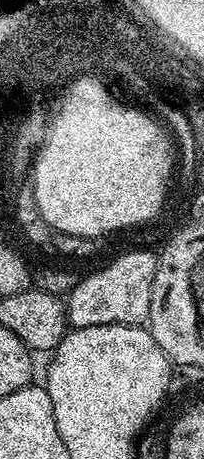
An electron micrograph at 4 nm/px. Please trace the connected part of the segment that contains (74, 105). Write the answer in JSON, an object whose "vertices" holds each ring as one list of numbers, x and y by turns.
{"vertices":[[81,76,67,93,62,110,50,119,46,137,35,154,29,184,36,196,37,211,52,231,103,239,106,233,143,225,162,211,167,184,171,181,171,145,150,112,115,101,114,95,97,78]]}

